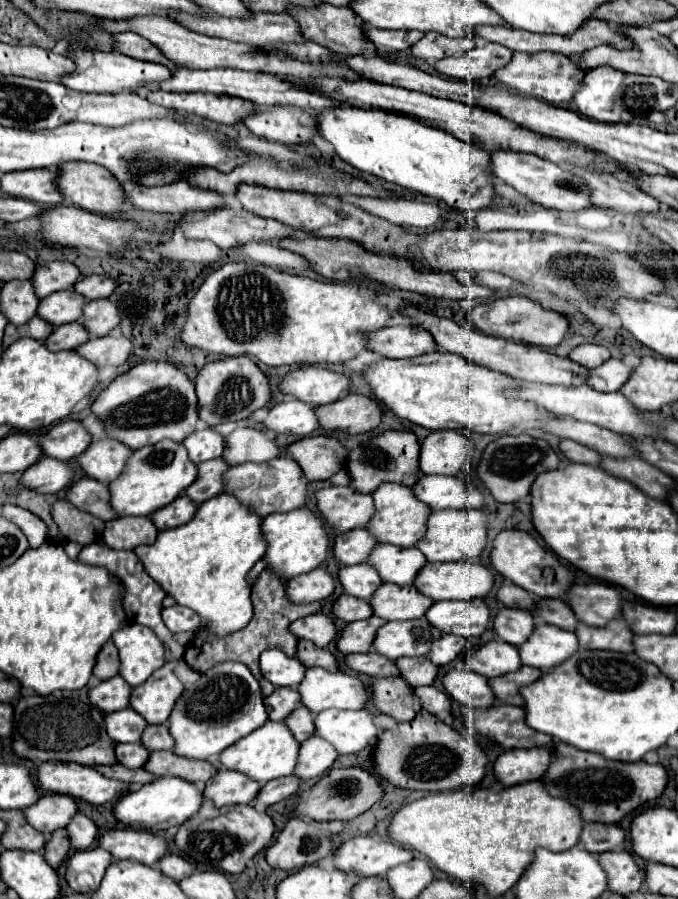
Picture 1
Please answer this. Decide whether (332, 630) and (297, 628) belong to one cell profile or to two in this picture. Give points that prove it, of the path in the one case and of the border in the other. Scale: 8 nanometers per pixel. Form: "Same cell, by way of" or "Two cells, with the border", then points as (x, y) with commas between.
Same cell, by way of (315, 635)

